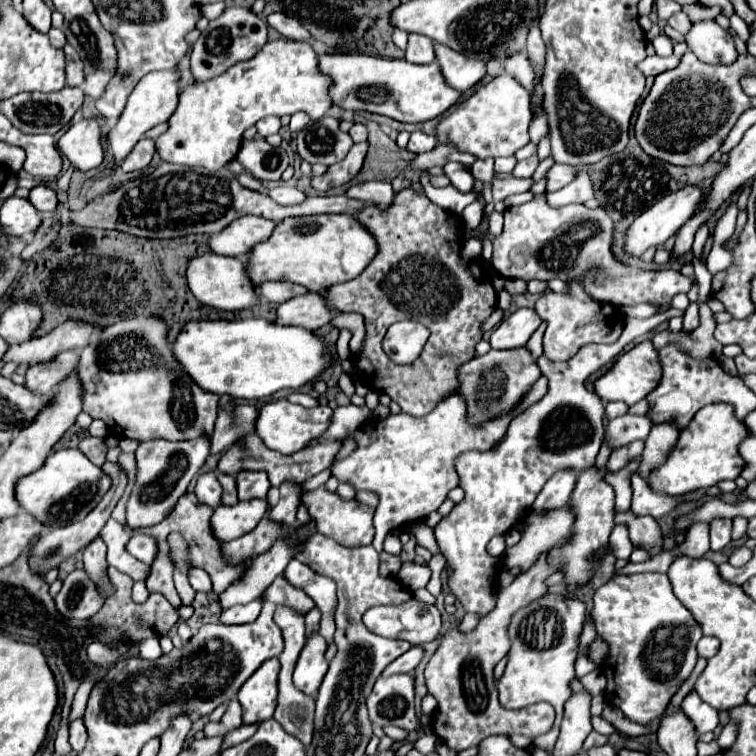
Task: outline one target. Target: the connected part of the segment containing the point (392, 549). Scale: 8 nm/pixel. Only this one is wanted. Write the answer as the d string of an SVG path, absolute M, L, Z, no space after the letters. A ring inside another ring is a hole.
M390 532L384 541L383 550L389 554L399 555L402 550L402 543L397 532Z

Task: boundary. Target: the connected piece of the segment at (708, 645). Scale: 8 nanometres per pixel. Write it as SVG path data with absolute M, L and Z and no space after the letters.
M703 636L697 644L697 652L701 658L713 658L713 654L717 654L719 650L719 640L717 638L711 638L711 636Z

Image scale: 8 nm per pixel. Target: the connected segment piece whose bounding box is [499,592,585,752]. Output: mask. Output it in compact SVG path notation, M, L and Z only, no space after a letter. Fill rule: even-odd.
M547 592L525 608L519 608L509 622L511 648L507 654L505 674L499 680L499 702L503 708L519 710L535 702L549 702L555 712L555 728L547 734L535 738L533 746L551 752L559 734L559 724L563 718L563 706L573 694L571 680L575 678L575 658L579 652L579 636L585 622L585 602L577 596L561 596Z

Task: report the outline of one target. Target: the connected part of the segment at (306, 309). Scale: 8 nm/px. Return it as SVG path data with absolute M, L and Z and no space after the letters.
M305 294L283 302L277 308L277 322L283 326L303 326L305 330L317 330L325 326L337 312L329 310L321 294Z

